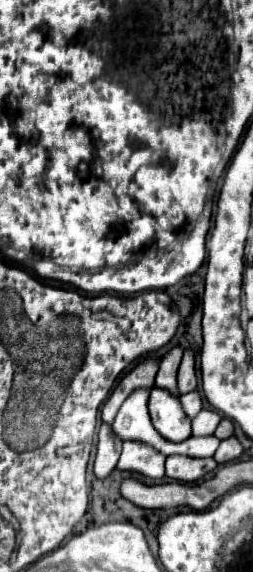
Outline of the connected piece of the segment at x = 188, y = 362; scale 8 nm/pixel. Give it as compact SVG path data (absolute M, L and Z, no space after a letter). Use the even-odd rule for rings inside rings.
M190 349L184 351L180 369L178 369L178 391L188 393L196 389L196 371L194 371L194 353Z

